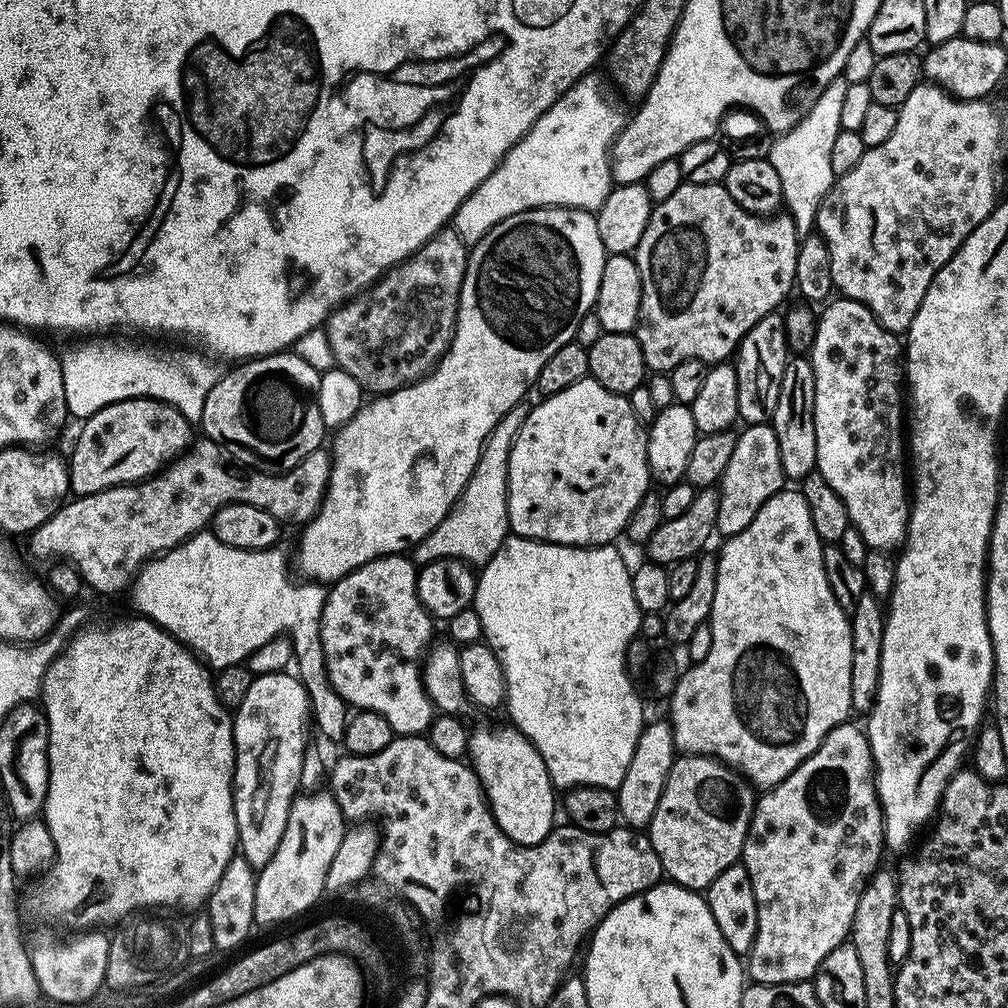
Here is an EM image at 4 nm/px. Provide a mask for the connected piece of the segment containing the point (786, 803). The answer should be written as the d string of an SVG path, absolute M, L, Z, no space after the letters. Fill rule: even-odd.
M845 722L830 730L818 746L818 750L814 750L814 754L805 758L781 784L765 791L756 801L756 809L752 812L752 821L748 827L748 837L744 843L742 857L742 862L750 874L750 882L754 886L754 898L758 910L754 946L746 953L747 975L758 984L797 984L799 980L811 981L820 968L820 963L826 958L826 954L830 954L830 950L834 950L849 939L854 922L854 910L858 910L858 898L864 890L864 885L881 867L880 855L883 852L886 852L884 816L880 812L880 799L876 797L876 778L868 737L863 727L855 728L852 722Z

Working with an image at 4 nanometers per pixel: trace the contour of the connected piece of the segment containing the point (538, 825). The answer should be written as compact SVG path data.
M505 722L480 728L477 732L475 729L469 735L466 756L475 779L480 781L496 825L515 844L531 846L543 842L554 827L552 819L556 816L557 793L548 777L546 762L542 762L538 750L520 733L519 728Z

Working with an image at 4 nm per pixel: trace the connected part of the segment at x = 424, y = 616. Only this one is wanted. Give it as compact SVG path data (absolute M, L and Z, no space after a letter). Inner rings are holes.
M404 554L371 560L331 585L320 619L324 665L331 691L333 688L346 703L353 704L353 709L382 714L396 736L427 733L434 719L434 705L424 690L422 675L422 657L433 639L434 620L418 599L417 571L417 565Z

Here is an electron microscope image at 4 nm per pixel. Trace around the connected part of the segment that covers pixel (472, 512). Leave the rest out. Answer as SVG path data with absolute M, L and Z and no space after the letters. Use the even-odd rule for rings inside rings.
M523 400L512 407L488 436L474 474L466 482L462 494L454 506L438 522L438 526L414 549L417 565L429 564L432 560L463 560L469 566L483 566L494 558L499 548L510 535L508 526L508 474L509 454L512 443L529 417L529 401Z

